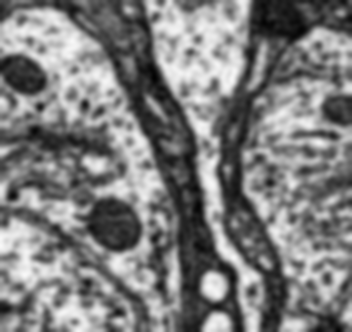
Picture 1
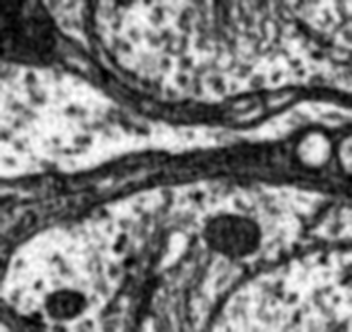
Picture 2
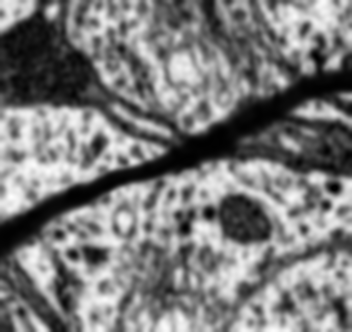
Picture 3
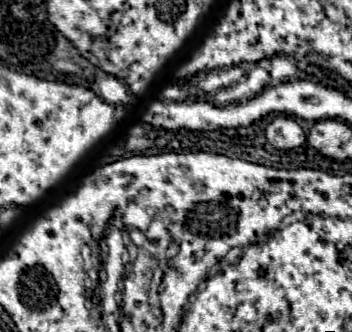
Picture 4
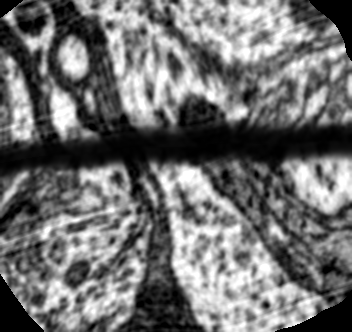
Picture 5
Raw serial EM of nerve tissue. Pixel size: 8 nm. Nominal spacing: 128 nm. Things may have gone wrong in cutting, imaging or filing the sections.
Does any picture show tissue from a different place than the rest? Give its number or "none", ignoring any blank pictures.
none

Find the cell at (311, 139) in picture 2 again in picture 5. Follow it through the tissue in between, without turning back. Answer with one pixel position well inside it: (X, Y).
(89, 104)

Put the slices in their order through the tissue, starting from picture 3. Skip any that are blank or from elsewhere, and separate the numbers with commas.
3, 5, 2, 1, 4

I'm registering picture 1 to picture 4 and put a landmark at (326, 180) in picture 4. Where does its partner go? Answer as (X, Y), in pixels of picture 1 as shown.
(182, 330)

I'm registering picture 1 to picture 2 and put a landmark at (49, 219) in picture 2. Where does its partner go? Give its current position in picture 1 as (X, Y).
(107, 48)

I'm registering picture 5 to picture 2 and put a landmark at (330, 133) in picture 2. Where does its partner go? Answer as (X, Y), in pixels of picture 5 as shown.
(70, 102)

